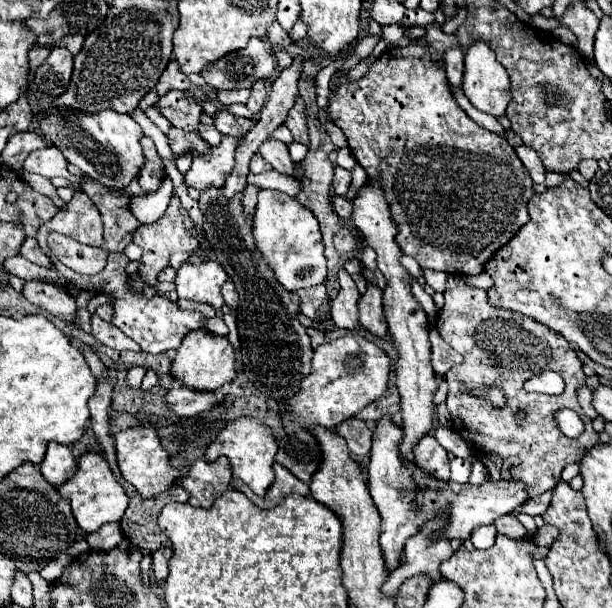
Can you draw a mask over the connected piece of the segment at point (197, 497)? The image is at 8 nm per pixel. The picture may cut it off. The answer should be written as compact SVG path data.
M200 455L189 467L188 475L180 479L180 485L190 493L188 503L210 509L212 503L228 489L232 479L230 461L226 461L226 457L218 457L218 461L206 461L204 455Z

